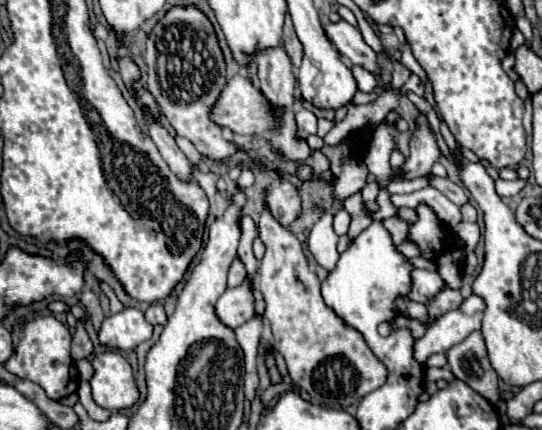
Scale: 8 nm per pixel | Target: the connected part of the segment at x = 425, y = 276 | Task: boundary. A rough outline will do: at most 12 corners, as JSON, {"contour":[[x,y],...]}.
{"contour":[[413,268],[407,298],[429,302],[443,288],[439,272]]}

